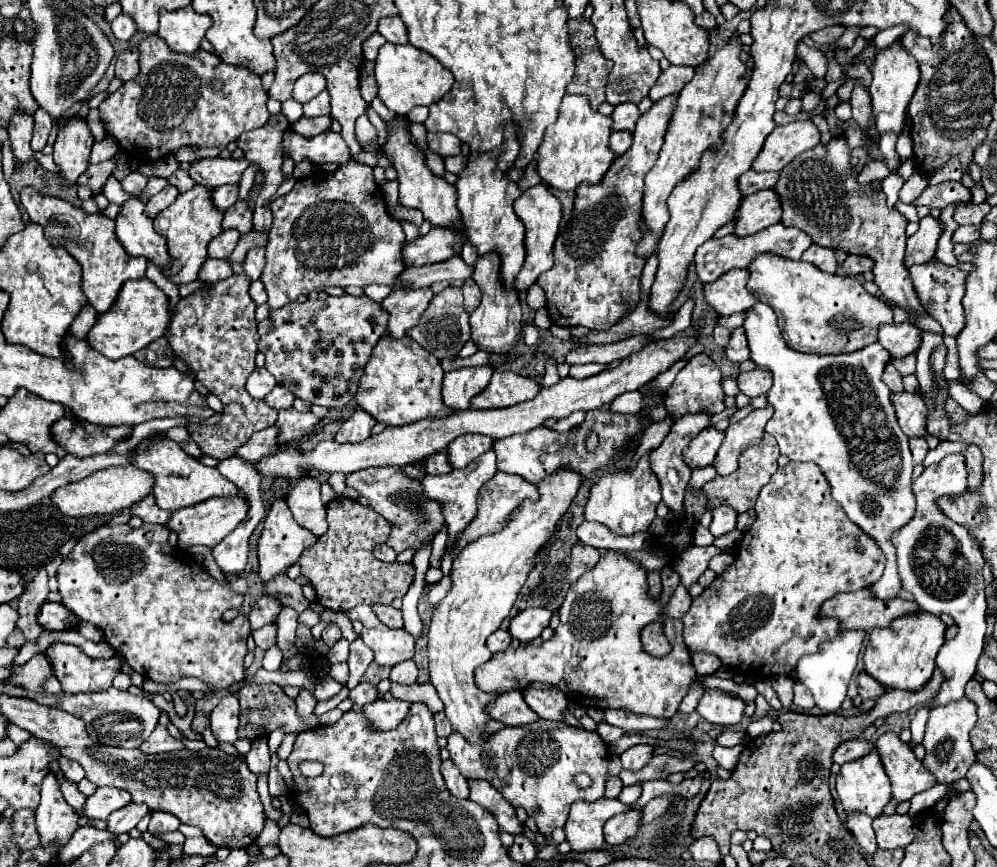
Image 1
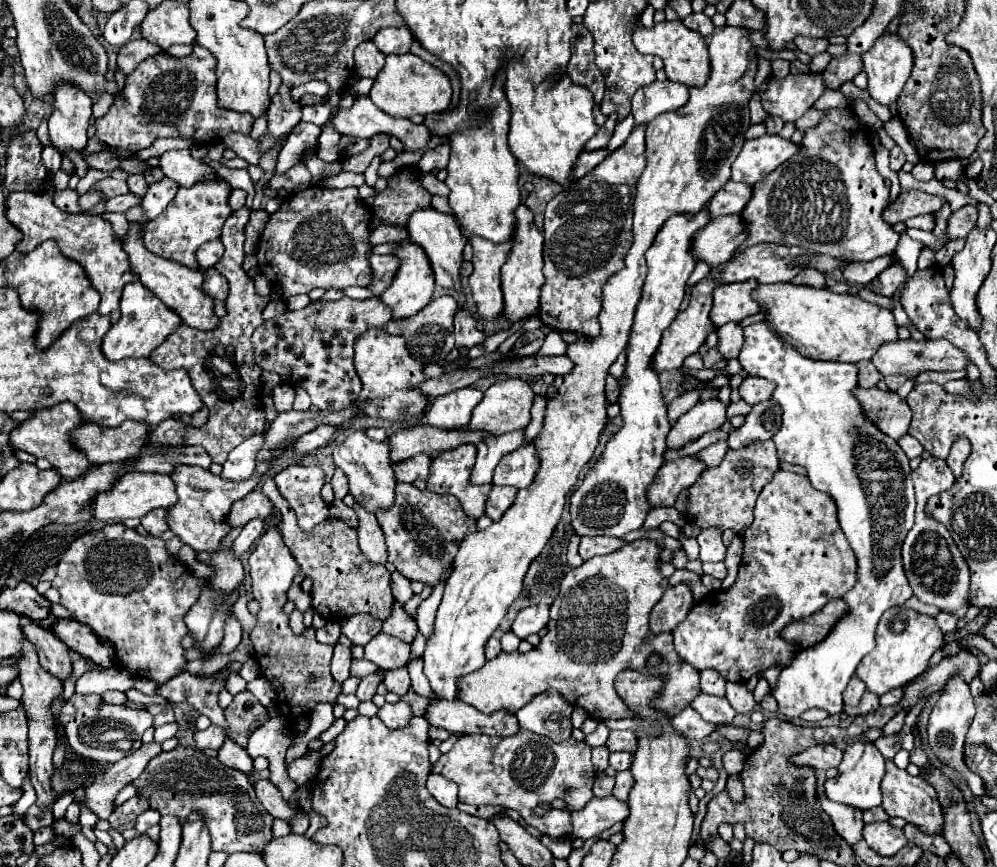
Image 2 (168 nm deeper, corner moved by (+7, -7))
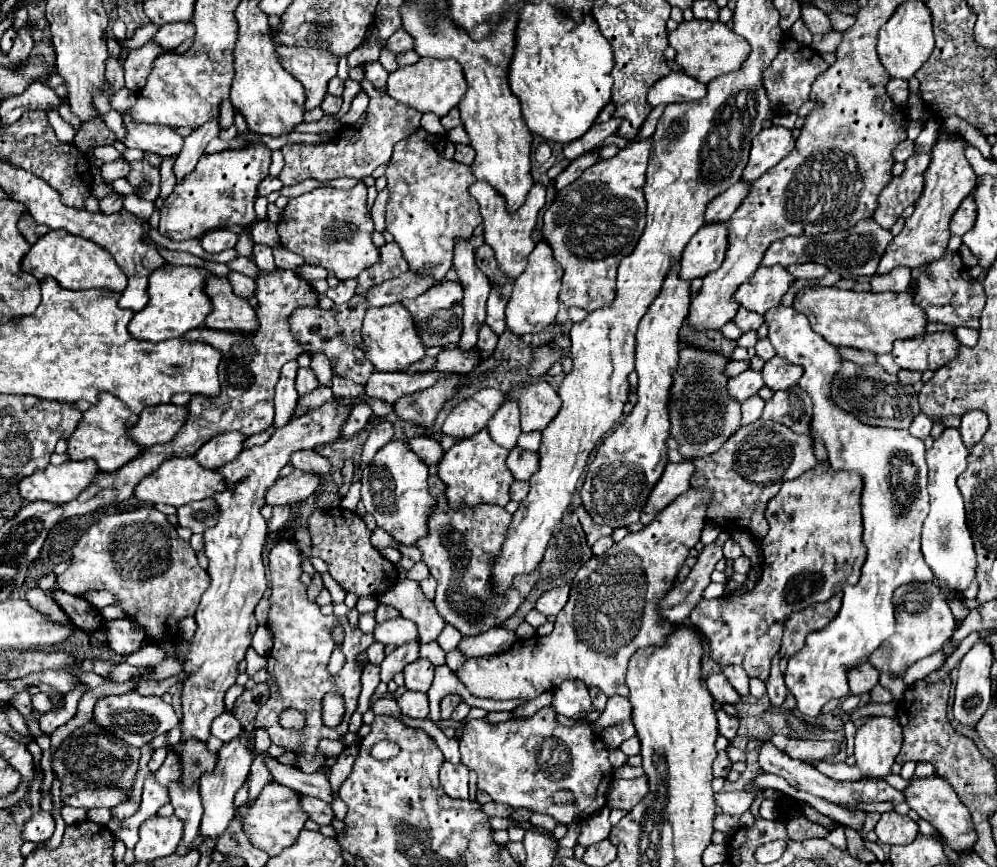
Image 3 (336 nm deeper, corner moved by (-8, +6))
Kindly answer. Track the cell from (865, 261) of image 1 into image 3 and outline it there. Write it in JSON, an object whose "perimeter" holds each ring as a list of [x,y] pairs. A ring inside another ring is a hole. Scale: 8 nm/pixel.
{"perimeter":[[[947,131],[939,133],[935,145],[931,147],[931,163],[925,171],[923,193],[915,201],[913,215],[905,219],[905,227],[887,247],[877,273],[889,273],[895,267],[917,269],[923,267],[925,263],[939,261],[947,255],[947,241],[951,237],[949,233],[951,215],[977,185],[977,175],[973,173],[971,165],[965,159],[965,147],[967,143],[959,133],[947,133]]]}

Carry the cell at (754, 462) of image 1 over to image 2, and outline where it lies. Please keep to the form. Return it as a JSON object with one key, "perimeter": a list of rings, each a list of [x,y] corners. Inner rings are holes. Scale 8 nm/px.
{"perimeter":[[[772,440],[754,442],[740,450],[728,450],[722,464],[716,468],[706,468],[700,478],[690,488],[692,502],[688,504],[686,516],[694,518],[702,530],[708,526],[716,526],[720,530],[732,528],[734,532],[742,534],[752,524],[752,510],[760,490],[772,480],[774,472],[778,470],[778,456]]]}

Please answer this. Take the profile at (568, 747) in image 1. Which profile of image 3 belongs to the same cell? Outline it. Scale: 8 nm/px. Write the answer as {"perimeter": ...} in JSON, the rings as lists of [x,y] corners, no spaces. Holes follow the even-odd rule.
{"perimeter":[[[551,707],[539,709],[533,717],[489,723],[473,719],[465,725],[461,737],[461,763],[473,767],[479,775],[477,789],[491,795],[493,801],[509,807],[525,807],[533,813],[547,813],[557,823],[569,825],[581,821],[607,803],[607,785],[613,781],[613,767],[607,759],[607,747],[585,723],[571,727],[555,719]],[[561,789],[571,791],[571,803],[555,803],[553,795]]]}

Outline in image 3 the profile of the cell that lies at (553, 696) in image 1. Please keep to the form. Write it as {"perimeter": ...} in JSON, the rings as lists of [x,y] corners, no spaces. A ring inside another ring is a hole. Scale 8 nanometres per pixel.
{"perimeter":[[[563,681],[563,685],[555,689],[553,709],[565,717],[577,717],[591,711],[591,697],[587,685],[583,685],[583,681]]]}

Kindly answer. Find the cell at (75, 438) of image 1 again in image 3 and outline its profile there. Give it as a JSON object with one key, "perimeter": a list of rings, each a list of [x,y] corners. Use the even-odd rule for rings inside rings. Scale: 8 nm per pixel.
{"perimeter":[[[155,405],[143,409],[139,415],[139,421],[135,427],[131,427],[131,437],[141,447],[151,445],[165,445],[173,441],[173,437],[179,433],[179,427],[183,427],[183,421],[187,421],[189,407],[179,405]]]}

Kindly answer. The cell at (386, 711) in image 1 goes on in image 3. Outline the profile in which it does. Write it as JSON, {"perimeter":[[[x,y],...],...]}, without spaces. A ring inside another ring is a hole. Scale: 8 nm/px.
{"perimeter":[[[405,691],[399,699],[397,699],[401,711],[409,717],[417,717],[417,719],[425,719],[429,717],[429,703],[427,703],[427,695],[419,693],[419,691]]]}

